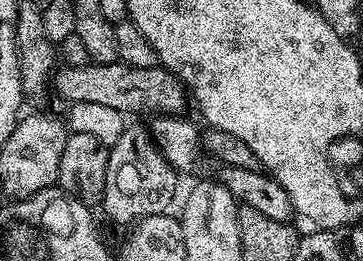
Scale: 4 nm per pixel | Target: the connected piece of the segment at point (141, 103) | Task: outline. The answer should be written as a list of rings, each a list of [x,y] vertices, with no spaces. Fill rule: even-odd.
[[[122,61],[115,62],[97,62],[85,66],[61,65],[53,73],[50,83],[54,94],[60,98],[65,98],[65,103],[86,102],[90,104],[106,104],[109,108],[114,108],[120,114],[131,116],[131,114],[140,114],[143,110],[150,110],[151,115],[183,115],[188,102],[190,106],[190,95],[181,82],[180,77],[174,72],[170,72],[159,64],[150,68],[136,68]]]

